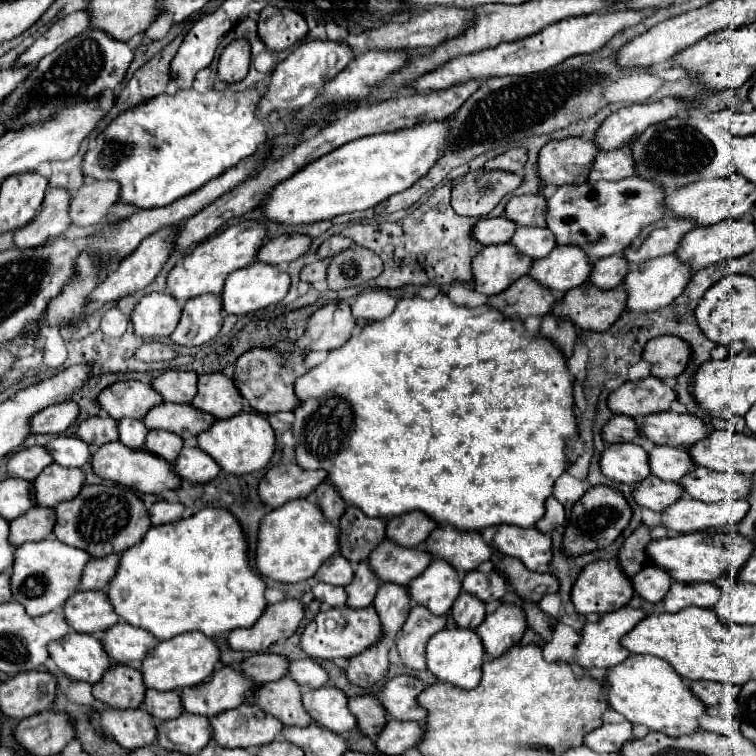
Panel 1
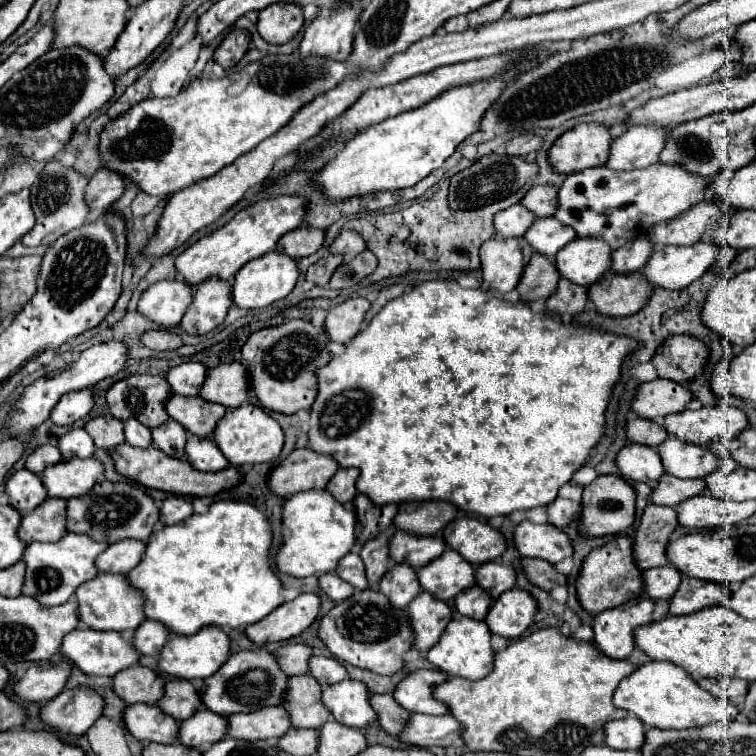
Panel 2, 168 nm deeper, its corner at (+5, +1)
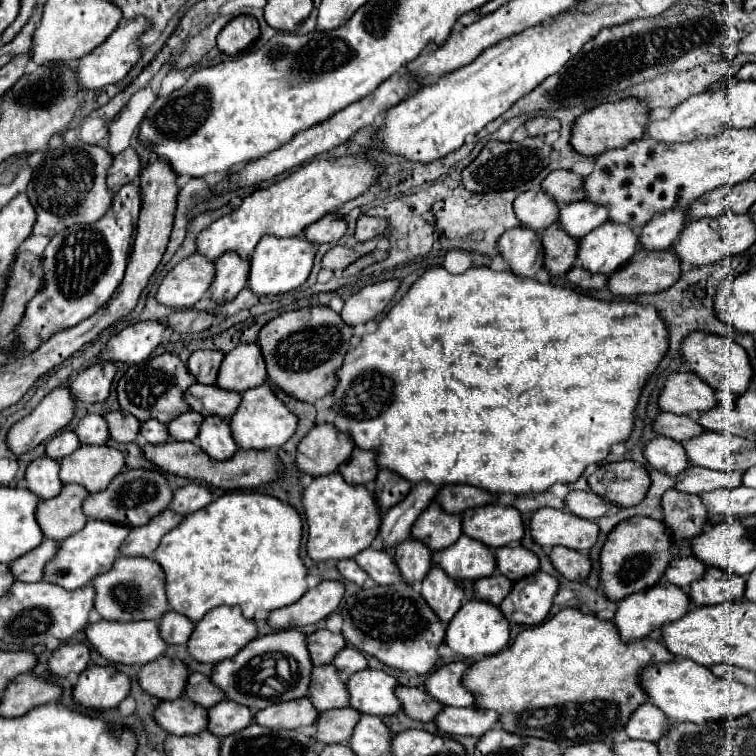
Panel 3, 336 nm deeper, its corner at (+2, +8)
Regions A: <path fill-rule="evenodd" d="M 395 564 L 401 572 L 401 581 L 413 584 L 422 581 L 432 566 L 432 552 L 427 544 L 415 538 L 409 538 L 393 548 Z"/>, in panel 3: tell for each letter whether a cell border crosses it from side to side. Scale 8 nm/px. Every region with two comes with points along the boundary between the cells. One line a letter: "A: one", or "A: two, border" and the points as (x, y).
A: one

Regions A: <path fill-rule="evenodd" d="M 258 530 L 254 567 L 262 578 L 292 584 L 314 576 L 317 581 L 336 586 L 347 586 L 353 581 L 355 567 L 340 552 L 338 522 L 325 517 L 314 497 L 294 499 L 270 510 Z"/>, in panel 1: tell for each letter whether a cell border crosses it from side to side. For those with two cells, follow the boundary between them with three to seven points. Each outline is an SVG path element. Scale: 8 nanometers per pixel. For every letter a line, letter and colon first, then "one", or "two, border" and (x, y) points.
A: two, border (339, 552), (337, 551), (314, 575)

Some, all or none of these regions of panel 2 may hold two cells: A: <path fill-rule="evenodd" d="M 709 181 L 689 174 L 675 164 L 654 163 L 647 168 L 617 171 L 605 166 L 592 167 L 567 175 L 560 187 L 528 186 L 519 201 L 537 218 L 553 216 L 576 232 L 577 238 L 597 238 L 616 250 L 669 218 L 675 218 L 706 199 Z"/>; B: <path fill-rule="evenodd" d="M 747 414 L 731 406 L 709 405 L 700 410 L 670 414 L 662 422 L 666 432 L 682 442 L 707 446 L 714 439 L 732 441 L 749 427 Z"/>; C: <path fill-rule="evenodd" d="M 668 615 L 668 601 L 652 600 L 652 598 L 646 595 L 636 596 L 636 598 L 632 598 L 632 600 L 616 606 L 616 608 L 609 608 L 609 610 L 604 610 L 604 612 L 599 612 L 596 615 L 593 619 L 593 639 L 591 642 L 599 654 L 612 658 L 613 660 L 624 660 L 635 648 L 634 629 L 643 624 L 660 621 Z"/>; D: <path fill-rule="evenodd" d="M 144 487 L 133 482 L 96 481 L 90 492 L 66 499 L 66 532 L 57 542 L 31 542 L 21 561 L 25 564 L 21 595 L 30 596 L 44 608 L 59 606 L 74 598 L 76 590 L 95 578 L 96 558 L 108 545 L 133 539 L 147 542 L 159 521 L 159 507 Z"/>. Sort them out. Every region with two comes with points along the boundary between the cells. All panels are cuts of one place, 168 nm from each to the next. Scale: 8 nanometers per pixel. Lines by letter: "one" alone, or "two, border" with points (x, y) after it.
A: two, border (559, 187), (556, 193), (557, 206), (553, 215)
B: one
C: one
D: two, border (66, 532), (83, 533), (96, 541), (108, 544)

